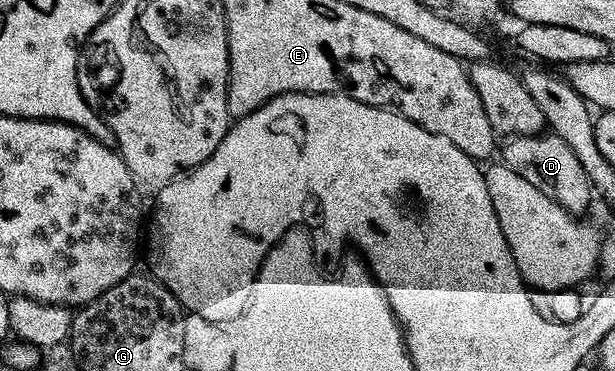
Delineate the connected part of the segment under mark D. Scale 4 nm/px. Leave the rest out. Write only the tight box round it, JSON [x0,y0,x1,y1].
[502,134,594,214]

